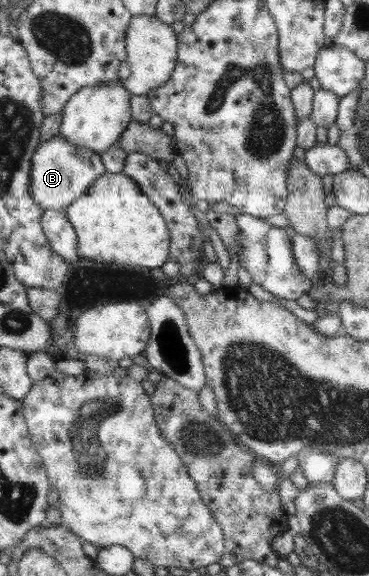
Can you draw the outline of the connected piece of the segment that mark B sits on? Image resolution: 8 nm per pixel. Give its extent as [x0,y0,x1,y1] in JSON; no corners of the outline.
[32,135,106,210]

